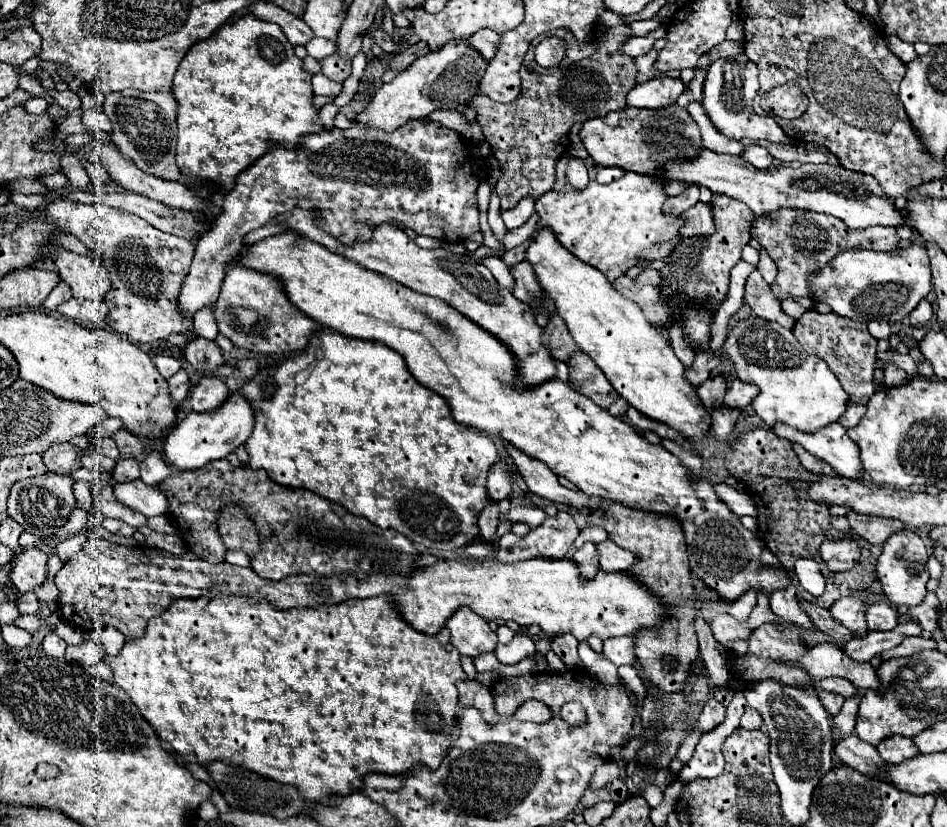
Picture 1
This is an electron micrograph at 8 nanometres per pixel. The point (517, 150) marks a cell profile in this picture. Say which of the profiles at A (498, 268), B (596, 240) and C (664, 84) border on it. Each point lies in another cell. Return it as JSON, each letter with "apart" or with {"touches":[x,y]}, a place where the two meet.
{"A":"apart","B":{"touches":[555,177]},"C":{"touches":[627,95]}}

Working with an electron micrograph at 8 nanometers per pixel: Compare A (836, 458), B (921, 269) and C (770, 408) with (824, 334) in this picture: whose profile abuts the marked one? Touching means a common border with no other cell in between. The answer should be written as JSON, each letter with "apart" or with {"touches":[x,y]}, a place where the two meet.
{"A":{"touches":[842,425]},"B":{"touches":[848,317]},"C":{"touches":[828,369]}}

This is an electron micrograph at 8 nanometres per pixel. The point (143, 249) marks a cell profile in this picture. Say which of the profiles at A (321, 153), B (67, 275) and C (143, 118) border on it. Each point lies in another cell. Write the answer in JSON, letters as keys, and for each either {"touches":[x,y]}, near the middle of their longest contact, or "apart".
{"A":{"touches":[182,284]},"B":{"touches":[109,277]},"C":"apart"}

